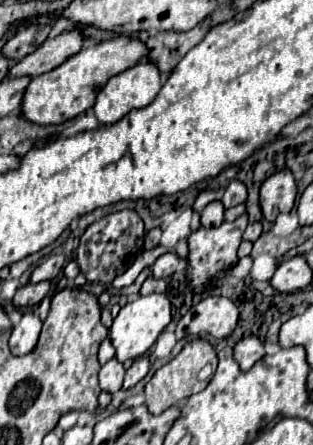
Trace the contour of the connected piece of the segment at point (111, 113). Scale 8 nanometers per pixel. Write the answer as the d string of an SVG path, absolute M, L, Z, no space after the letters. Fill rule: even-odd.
M142 60L138 62L136 66L112 76L108 80L108 84L98 92L96 96L96 104L94 104L94 112L96 112L96 118L100 124L114 124L118 122L122 116L126 116L130 110L134 108L144 108L148 106L158 90L162 86L162 78L160 78L160 70L156 66L156 62L150 62L150 60Z

